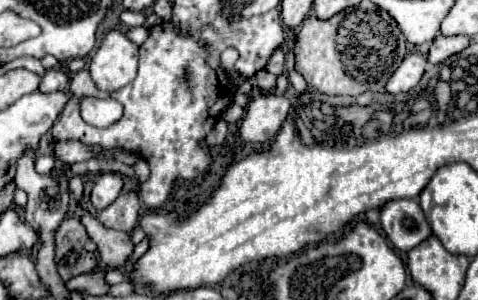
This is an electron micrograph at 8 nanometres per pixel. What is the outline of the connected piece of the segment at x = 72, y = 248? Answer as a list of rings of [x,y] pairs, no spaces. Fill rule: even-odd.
[[[68,216],[56,230],[56,266],[64,280],[96,266],[96,256],[82,248],[86,238],[88,236],[76,216]]]

